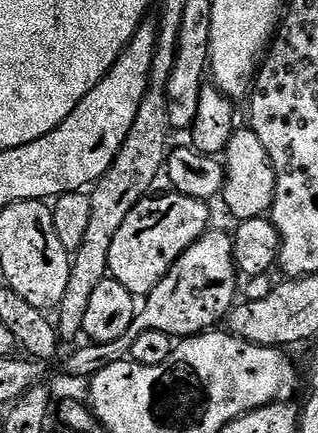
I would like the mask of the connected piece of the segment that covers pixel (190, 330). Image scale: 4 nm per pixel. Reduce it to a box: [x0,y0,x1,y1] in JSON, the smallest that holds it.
[71,231,239,379]

